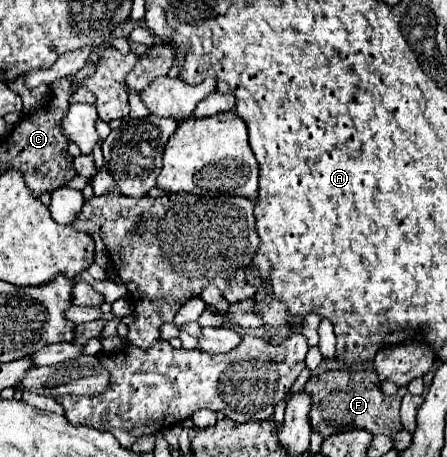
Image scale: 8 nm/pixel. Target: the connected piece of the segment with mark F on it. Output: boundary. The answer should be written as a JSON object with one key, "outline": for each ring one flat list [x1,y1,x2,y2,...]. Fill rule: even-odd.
{"outline":[[370,369,326,371,320,375,312,375,304,391,312,395,312,411,310,411,312,427,320,429,324,437,350,427,362,427,374,435,378,433,394,435,402,429,402,423,400,423,402,397,398,393,384,395,378,387,378,379,370,375]]}

